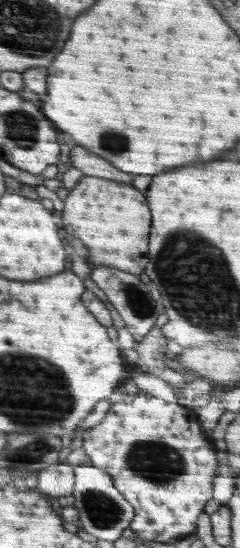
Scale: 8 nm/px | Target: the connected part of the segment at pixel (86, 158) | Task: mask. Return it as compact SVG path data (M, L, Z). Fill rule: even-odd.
M74 147L71 151L71 163L73 168L84 171L86 176L100 177L102 179L116 179L124 183L132 183L134 175L128 175L120 171L116 165L112 165L108 159L84 149L84 147Z

